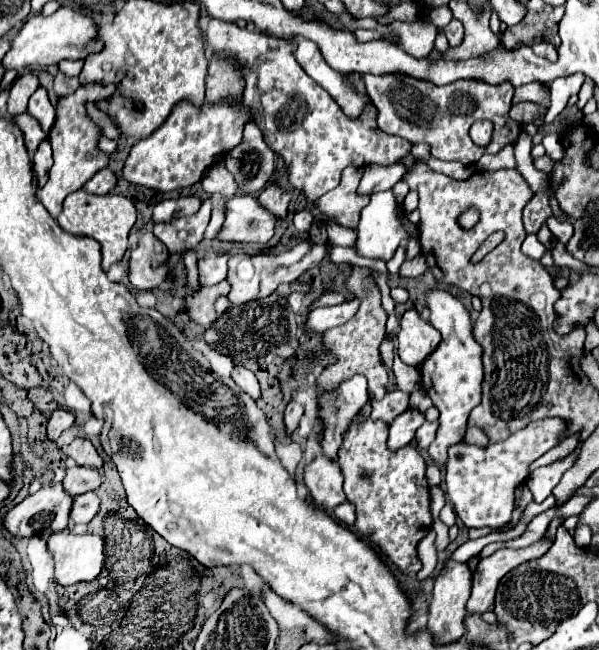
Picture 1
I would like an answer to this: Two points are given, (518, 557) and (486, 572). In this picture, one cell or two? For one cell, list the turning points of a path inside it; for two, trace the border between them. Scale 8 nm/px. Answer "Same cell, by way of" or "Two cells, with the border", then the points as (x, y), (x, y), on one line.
Same cell, by way of (500, 563)

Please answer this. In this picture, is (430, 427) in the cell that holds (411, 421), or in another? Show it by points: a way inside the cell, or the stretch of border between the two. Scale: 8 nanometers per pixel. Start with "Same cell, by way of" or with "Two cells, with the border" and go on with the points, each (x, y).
Two cells, with the border (412, 444), (416, 432), (418, 431), (418, 428), (420, 428), (420, 426), (422, 426), (422, 424), (424, 424), (425, 421)

